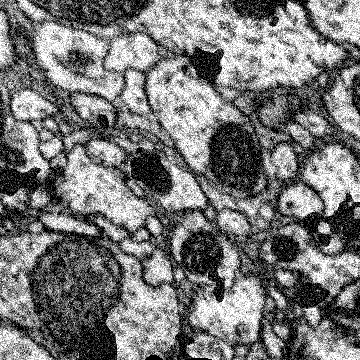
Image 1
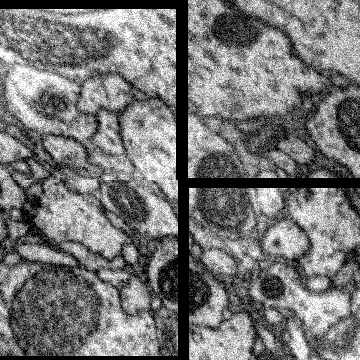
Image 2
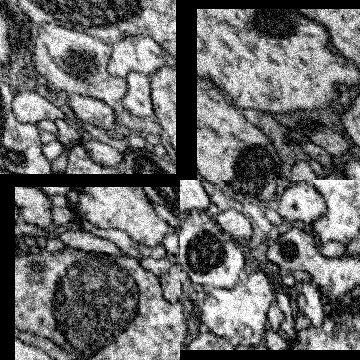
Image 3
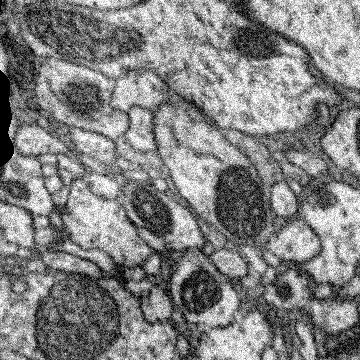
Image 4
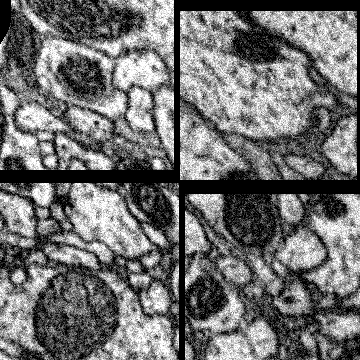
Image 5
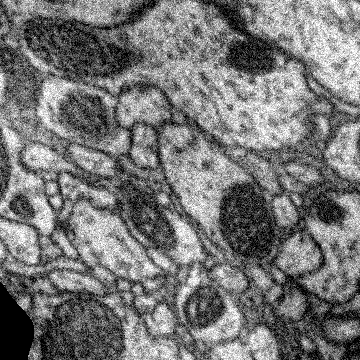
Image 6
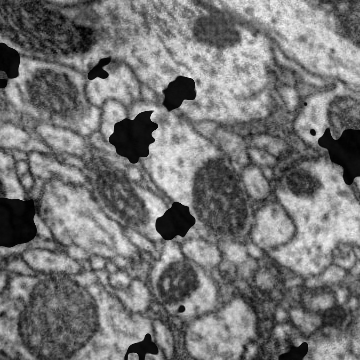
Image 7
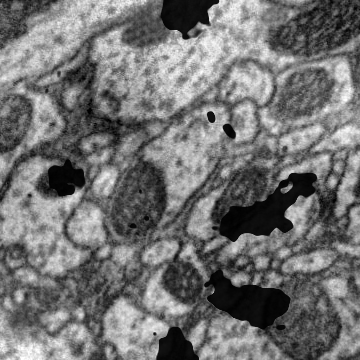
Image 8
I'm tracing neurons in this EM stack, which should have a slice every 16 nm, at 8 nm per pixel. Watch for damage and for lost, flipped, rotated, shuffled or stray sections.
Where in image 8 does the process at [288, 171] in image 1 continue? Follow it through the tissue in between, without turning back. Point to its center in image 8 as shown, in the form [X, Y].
[102, 186]

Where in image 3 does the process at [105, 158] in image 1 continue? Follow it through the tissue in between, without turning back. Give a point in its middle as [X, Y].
[103, 154]

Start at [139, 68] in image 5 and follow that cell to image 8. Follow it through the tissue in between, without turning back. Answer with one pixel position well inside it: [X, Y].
[248, 81]

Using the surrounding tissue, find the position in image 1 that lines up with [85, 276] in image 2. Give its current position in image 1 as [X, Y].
[108, 247]

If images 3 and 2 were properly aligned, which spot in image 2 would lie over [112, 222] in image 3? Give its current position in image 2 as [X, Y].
[69, 234]

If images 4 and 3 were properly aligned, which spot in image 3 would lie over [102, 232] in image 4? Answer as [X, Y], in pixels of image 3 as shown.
[120, 211]

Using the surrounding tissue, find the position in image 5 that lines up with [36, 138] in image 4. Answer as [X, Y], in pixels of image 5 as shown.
[35, 116]

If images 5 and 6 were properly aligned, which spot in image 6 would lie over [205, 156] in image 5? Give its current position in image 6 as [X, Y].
[207, 169]

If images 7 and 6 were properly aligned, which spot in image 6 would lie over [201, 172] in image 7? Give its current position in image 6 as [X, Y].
[230, 197]

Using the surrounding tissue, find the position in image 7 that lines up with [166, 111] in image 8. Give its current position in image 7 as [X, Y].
[193, 111]

